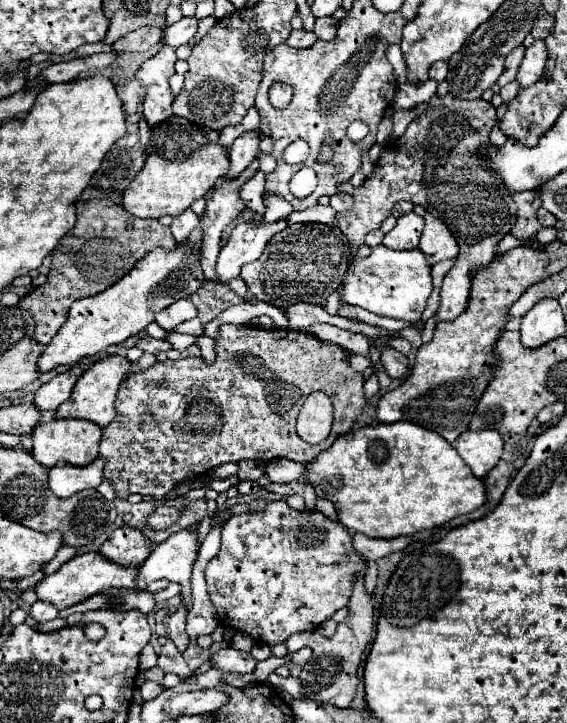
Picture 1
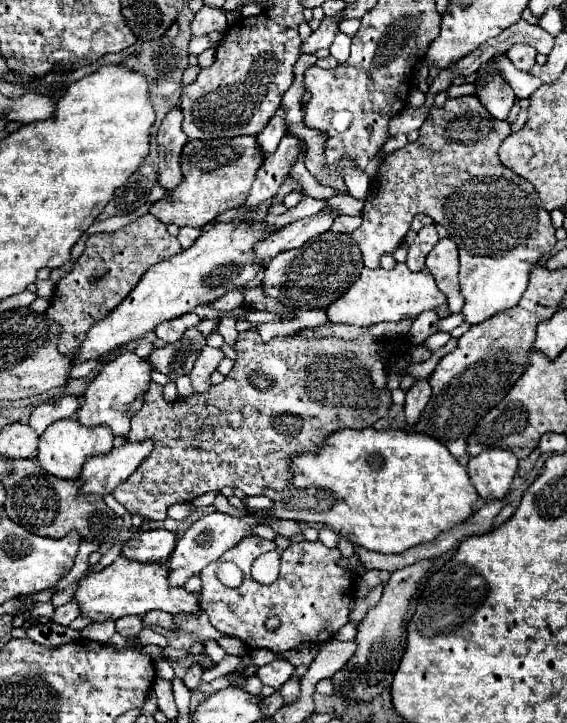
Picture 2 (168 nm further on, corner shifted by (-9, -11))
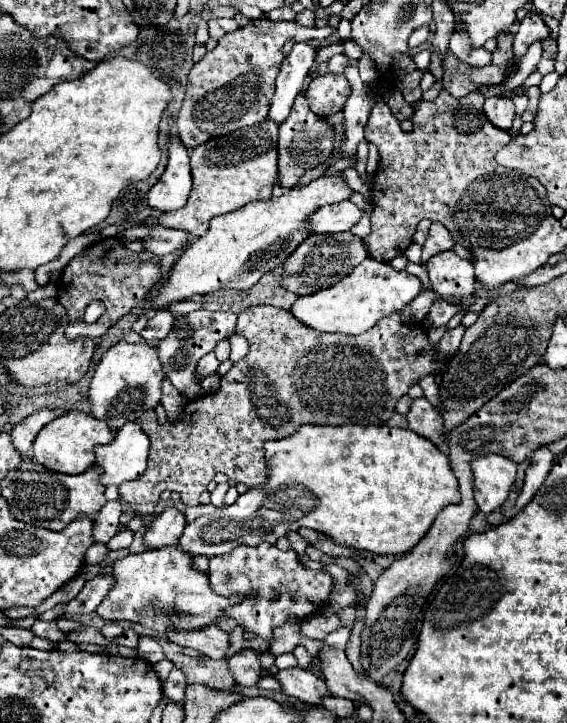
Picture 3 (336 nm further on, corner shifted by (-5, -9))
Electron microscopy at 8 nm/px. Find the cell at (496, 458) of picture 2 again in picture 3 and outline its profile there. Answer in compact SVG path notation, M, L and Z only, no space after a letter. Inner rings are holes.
M488 454L472 462L474 500L480 512L490 514L500 508L516 480L516 464L506 456Z

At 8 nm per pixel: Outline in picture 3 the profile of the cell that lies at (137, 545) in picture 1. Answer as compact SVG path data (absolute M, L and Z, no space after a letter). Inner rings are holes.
M166 508L148 526L148 530L144 534L144 542L152 548L162 548L162 546L176 544L184 526L186 526L184 512L178 510L178 508Z

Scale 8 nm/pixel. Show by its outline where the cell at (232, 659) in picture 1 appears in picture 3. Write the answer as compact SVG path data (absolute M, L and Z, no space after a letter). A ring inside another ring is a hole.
M288 668L288 670L280 670L276 676L282 684L284 694L298 698L300 702L322 706L322 698L332 696L326 686L326 680L322 676L316 676L312 670Z

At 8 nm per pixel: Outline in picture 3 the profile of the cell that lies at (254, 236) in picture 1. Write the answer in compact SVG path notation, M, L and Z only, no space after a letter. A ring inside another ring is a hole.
M350 200L324 206L314 214L314 232L318 234L336 234L350 230L360 218L364 216L364 210L352 204Z

